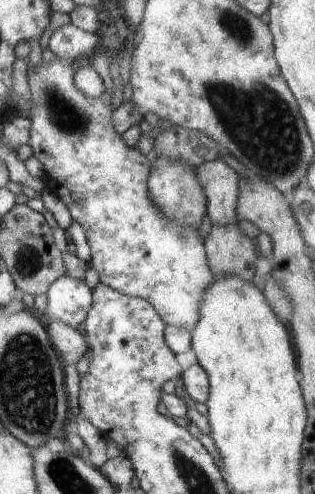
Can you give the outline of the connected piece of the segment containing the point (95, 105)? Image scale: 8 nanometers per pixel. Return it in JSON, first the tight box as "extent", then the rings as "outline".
{"extent":[27,57,214,333],"outline":[[[55,57],[51,63],[45,63],[45,61],[42,60],[37,67],[27,68],[27,79],[29,89],[31,90],[31,109],[29,109],[29,115],[27,115],[29,121],[31,121],[31,137],[29,138],[28,145],[33,149],[32,156],[43,165],[43,169],[45,170],[44,189],[47,189],[47,191],[53,193],[53,195],[57,195],[59,201],[63,201],[65,207],[67,207],[67,211],[71,213],[73,222],[79,223],[83,228],[87,236],[87,243],[91,248],[91,261],[89,265],[99,274],[100,283],[124,295],[136,296],[149,301],[149,304],[153,305],[153,308],[166,325],[172,324],[179,328],[185,328],[191,333],[199,318],[198,306],[202,300],[203,291],[214,280],[206,257],[204,241],[200,237],[200,231],[192,226],[181,226],[177,222],[170,220],[166,215],[162,215],[161,211],[151,203],[148,186],[151,159],[143,155],[139,149],[127,147],[122,135],[113,129],[111,117],[113,117],[115,111],[113,107],[111,107],[112,93],[109,93],[110,91],[104,91],[101,97],[87,97],[85,93],[81,93],[81,91],[75,87],[75,83],[73,83],[73,73],[75,73],[82,64],[84,63],[79,60],[69,63],[69,61],[63,61],[63,59]]]}

